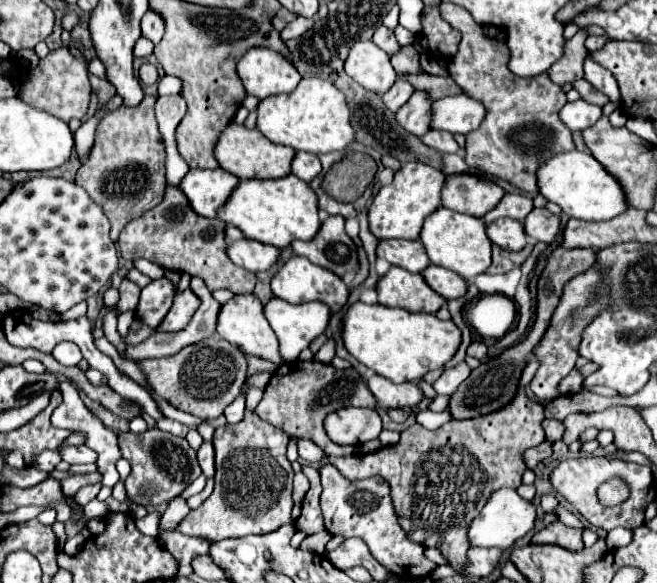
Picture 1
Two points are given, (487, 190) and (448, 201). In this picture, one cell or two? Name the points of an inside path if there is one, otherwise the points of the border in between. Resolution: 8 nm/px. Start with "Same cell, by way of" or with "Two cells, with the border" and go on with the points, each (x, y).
Same cell, by way of (468, 195)

